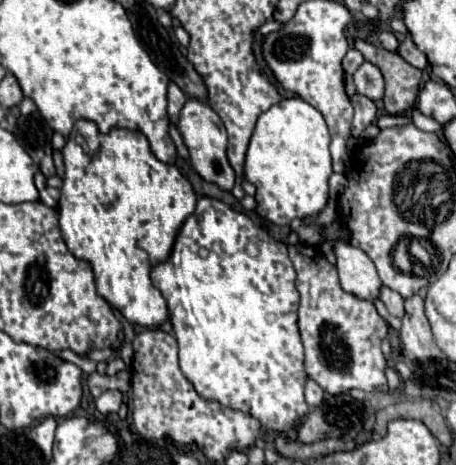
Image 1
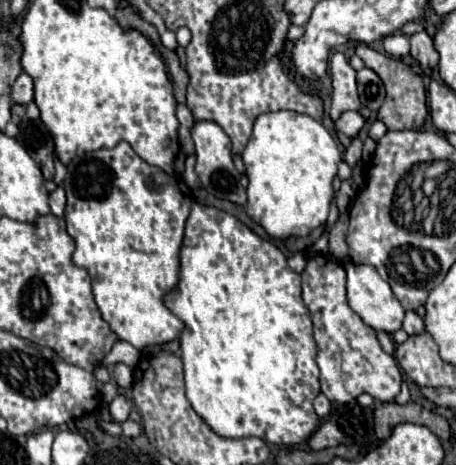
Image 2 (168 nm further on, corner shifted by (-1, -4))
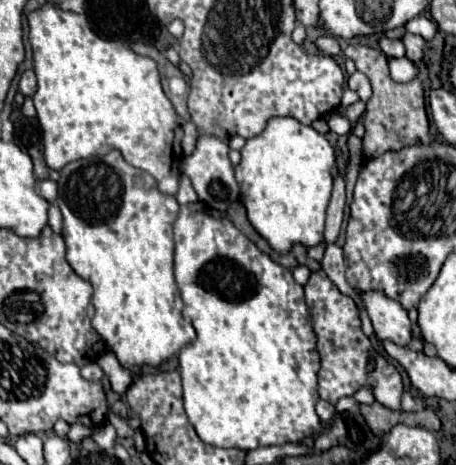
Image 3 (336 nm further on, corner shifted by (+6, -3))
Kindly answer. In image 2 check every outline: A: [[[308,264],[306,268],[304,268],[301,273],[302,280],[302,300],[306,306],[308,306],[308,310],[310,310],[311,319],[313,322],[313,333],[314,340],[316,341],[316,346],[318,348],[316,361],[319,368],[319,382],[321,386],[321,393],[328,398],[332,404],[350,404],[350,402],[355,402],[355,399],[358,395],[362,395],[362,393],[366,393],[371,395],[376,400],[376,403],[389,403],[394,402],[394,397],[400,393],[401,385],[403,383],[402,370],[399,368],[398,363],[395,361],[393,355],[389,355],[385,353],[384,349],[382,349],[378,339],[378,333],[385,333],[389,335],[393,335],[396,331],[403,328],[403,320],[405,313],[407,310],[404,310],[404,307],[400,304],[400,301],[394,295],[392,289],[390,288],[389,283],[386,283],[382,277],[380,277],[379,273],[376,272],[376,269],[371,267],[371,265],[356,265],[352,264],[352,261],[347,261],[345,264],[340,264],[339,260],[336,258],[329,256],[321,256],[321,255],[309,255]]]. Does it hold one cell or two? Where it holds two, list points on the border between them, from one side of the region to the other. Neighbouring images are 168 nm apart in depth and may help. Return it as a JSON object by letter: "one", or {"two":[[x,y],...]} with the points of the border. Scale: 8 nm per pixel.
{"A":{"two":[[344,265],[347,302],[377,333]]}}

